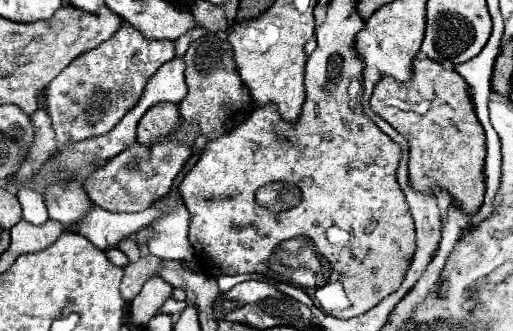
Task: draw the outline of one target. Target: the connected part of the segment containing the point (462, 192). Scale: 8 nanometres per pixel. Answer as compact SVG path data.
M416 56L412 62L412 78L398 82L382 76L374 86L370 106L382 114L410 142L410 182L420 192L434 186L444 188L468 214L474 214L484 198L484 128L478 122L464 80L442 68L430 58Z

